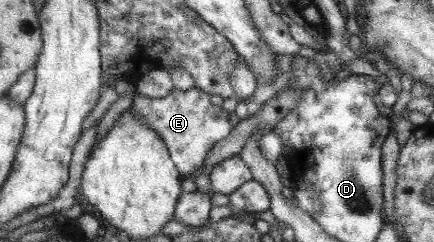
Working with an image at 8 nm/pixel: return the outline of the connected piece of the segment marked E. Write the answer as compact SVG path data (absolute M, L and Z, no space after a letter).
M194 87L188 91L172 89L166 97L156 99L135 93L127 111L134 113L148 129L154 129L159 134L176 170L185 176L195 173L204 164L204 158L211 148L230 135L240 121L235 112L224 111L221 106L210 104L210 97Z

